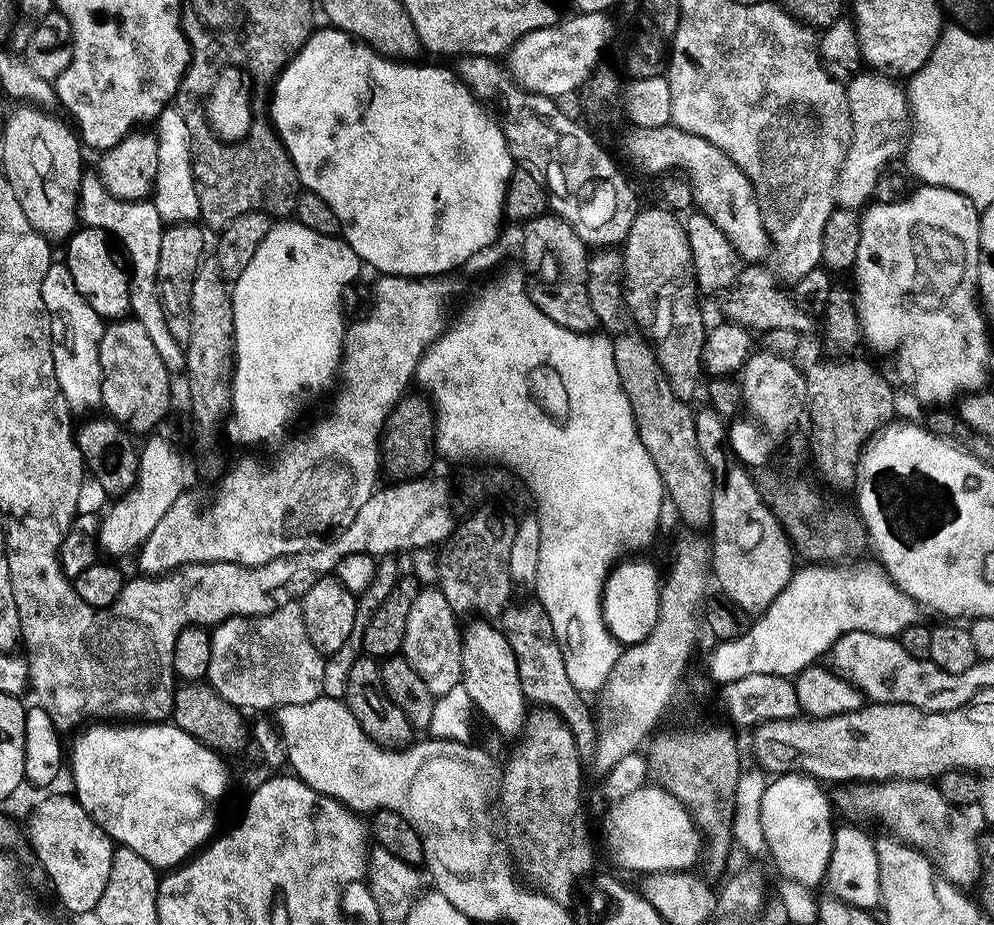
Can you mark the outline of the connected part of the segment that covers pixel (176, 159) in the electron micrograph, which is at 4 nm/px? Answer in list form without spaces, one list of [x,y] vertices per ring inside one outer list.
[[[170,106],[158,121],[158,178],[154,203],[165,225],[190,224],[200,220],[200,203],[196,179],[192,169],[192,135],[188,129],[188,117],[179,107]]]

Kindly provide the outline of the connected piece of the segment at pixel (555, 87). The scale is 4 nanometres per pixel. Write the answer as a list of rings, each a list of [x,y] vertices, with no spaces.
[[[586,12],[576,14],[573,20],[557,22],[552,28],[526,34],[517,42],[506,60],[506,67],[516,83],[527,92],[539,96],[561,98],[579,93],[589,78],[598,71],[608,48],[608,43],[616,36],[616,24],[606,12]]]

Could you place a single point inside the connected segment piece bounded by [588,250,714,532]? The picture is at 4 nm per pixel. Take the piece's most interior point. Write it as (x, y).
(667, 428)

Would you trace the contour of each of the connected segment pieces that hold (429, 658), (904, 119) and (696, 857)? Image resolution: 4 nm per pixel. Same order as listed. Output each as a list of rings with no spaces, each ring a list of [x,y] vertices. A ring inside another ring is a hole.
[[[425,587],[410,608],[410,618],[406,618],[406,638],[402,653],[404,659],[410,662],[410,666],[414,666],[414,670],[418,670],[422,682],[426,682],[430,689],[430,694],[440,697],[463,685],[463,653],[462,624],[456,611],[450,606],[450,602],[446,602],[446,594],[442,594],[439,587]]]
[[[860,74],[847,85],[850,114],[852,115],[852,145],[846,154],[846,162],[840,171],[836,183],[836,203],[839,207],[849,208],[854,213],[867,209],[873,203],[878,186],[878,178],[905,155],[909,139],[914,131],[912,107],[908,104],[908,94],[903,87],[899,88],[895,79],[884,74]]]
[[[645,786],[618,803],[604,822],[611,860],[624,870],[652,875],[655,872],[693,871],[704,856],[704,838],[692,813],[659,786]]]

